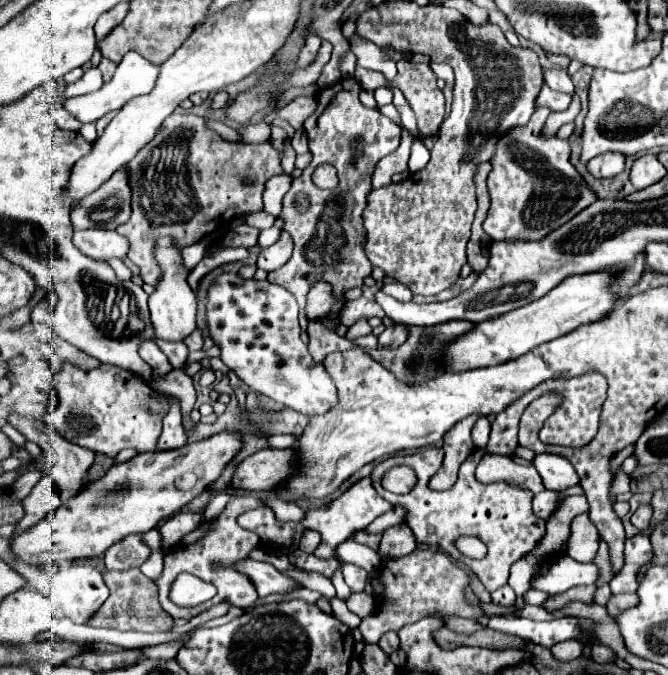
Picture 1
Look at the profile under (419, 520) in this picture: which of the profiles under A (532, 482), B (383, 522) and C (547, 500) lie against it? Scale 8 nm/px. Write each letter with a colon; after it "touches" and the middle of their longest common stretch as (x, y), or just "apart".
A: touches (498, 480)
B: touches (404, 508)
C: touches (532, 510)

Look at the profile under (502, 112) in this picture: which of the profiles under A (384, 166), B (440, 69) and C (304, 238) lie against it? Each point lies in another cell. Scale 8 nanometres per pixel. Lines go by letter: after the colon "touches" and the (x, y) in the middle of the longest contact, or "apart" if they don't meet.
A: touches (381, 186)
B: touches (449, 65)
C: touches (365, 229)

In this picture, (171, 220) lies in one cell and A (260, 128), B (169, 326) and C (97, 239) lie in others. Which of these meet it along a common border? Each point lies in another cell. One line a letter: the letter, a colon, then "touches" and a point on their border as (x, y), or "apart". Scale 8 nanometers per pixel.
A: touches (256, 144)
B: touches (155, 258)
C: touches (126, 238)

